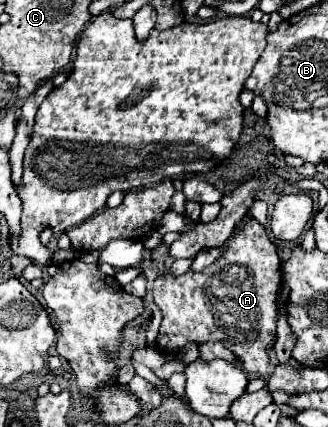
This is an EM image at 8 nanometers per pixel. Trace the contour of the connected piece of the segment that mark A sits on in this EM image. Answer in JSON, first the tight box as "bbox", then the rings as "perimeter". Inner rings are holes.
{"bbox":[153,219,281,377],"perimeter":[[[249,219],[239,233],[227,241],[225,251],[221,257],[205,267],[203,271],[187,271],[185,275],[171,275],[171,271],[163,271],[153,281],[153,299],[163,311],[163,321],[159,329],[159,337],[155,347],[165,355],[175,355],[183,351],[187,343],[207,343],[207,341],[221,341],[243,365],[249,377],[263,377],[271,375],[269,365],[269,347],[275,341],[275,319],[277,319],[277,291],[281,287],[281,261],[277,255],[275,245],[271,243],[265,227],[257,219]]]}

